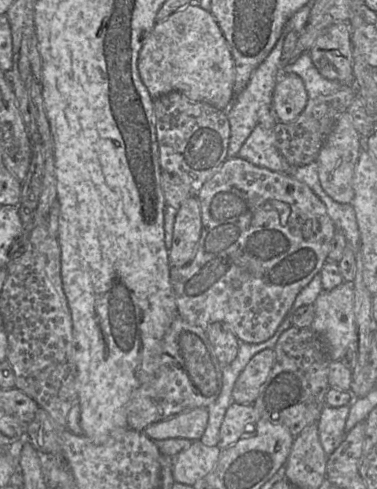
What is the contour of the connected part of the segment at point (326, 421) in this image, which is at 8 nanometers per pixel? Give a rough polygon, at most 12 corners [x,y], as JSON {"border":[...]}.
{"border":[[349,405],[324,406],[317,422],[327,456],[345,438]]}

